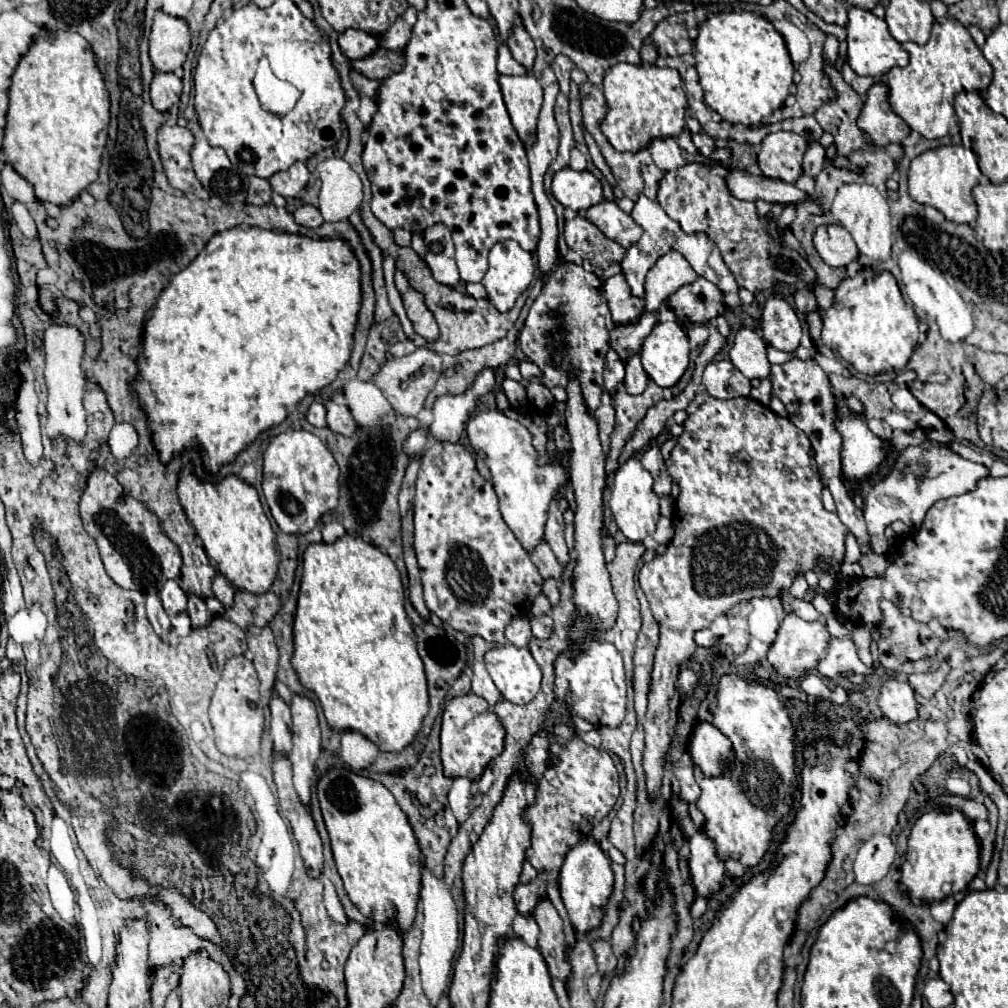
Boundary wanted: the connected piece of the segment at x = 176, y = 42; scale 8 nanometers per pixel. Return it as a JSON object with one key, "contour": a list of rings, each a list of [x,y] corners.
{"contour":[[[156,12],[150,34],[150,60],[158,72],[174,72],[186,62],[190,50],[190,30],[180,18]]]}

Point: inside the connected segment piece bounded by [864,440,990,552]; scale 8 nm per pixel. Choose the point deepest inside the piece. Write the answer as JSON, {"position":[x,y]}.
{"position":[922,474]}

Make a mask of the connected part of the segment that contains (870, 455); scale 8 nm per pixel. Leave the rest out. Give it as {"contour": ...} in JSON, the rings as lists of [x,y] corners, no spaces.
{"contour":[[[838,398],[838,404],[846,406],[848,408],[848,414],[850,414],[848,418],[838,416],[838,420],[836,420],[836,426],[840,428],[840,434],[844,438],[844,446],[842,446],[842,478],[850,478],[858,486],[858,480],[860,478],[870,476],[882,464],[886,452],[882,448],[882,440],[868,430],[864,416],[860,416],[862,404],[856,398]]]}

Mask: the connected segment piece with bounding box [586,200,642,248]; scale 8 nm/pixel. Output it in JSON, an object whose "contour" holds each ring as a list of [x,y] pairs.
{"contour":[[[606,200],[588,208],[586,218],[624,248],[632,248],[632,244],[636,244],[642,236],[642,228],[632,220],[630,214],[622,212],[616,202]]]}

